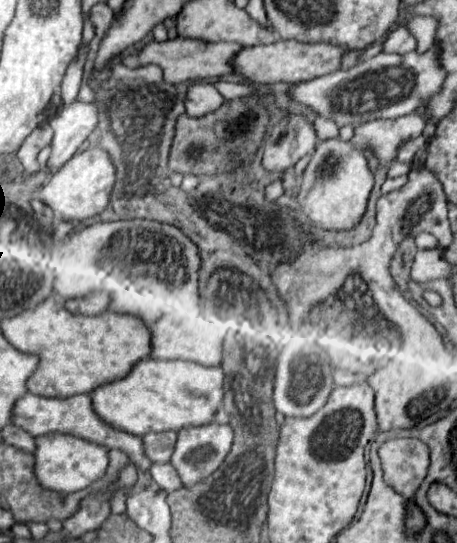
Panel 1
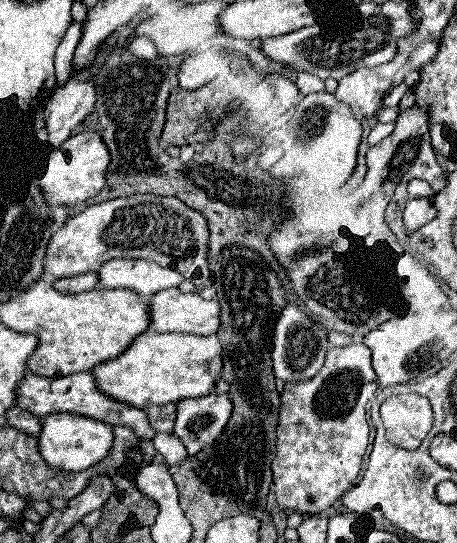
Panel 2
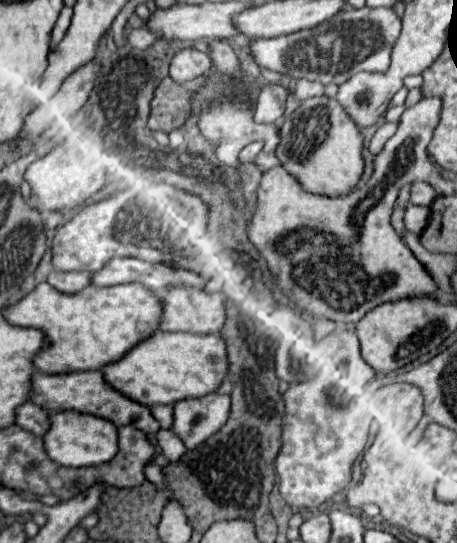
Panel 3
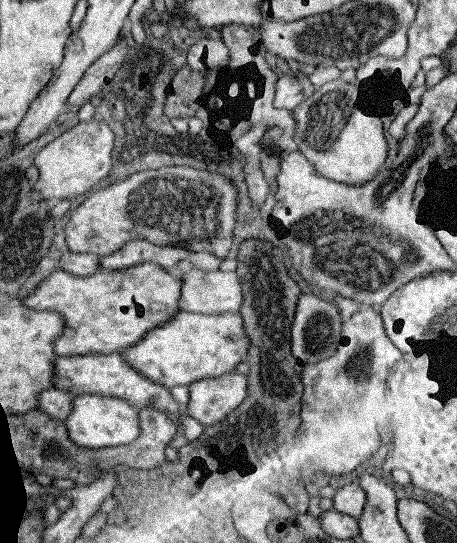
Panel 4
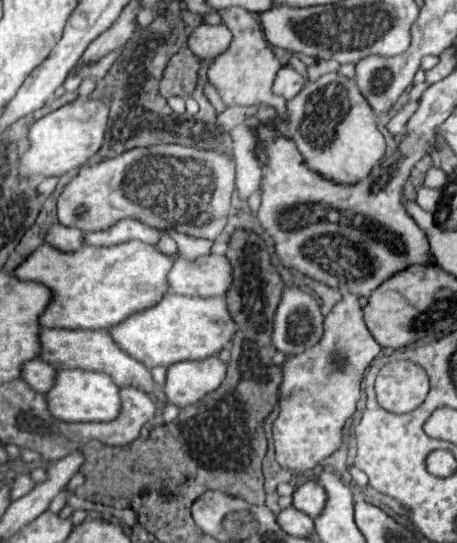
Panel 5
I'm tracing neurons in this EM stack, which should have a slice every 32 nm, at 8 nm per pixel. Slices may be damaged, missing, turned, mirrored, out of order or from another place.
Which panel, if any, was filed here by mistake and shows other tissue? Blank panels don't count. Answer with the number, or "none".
none

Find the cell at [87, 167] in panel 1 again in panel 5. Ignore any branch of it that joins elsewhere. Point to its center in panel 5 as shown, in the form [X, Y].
[62, 140]

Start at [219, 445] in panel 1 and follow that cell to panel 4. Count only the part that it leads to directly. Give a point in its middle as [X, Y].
[211, 400]

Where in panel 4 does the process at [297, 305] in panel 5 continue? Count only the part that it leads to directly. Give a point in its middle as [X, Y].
[316, 332]

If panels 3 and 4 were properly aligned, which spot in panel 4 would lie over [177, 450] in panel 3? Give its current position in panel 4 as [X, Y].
[195, 430]

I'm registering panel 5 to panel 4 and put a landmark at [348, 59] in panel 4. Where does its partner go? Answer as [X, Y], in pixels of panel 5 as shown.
[349, 52]

